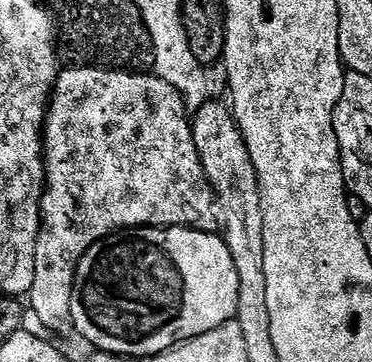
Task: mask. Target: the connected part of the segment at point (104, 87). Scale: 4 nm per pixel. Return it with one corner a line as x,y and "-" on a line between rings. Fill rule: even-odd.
67,66
59,73
51,89
49,107
45,113
43,126
43,170
45,183
43,198
39,201
39,237
35,251
35,273
33,286
29,293
29,307
37,310
37,318
45,322
48,333
59,336
72,335
75,323
71,317
71,299
75,271
81,258
97,241
111,233
129,228
196,228
198,232
215,232
217,228
217,205
211,183
205,178
205,170
199,161
197,146
193,142
191,121
188,109
183,107
183,96
169,82
154,74
143,72
124,72
114,68
88,68
86,66

